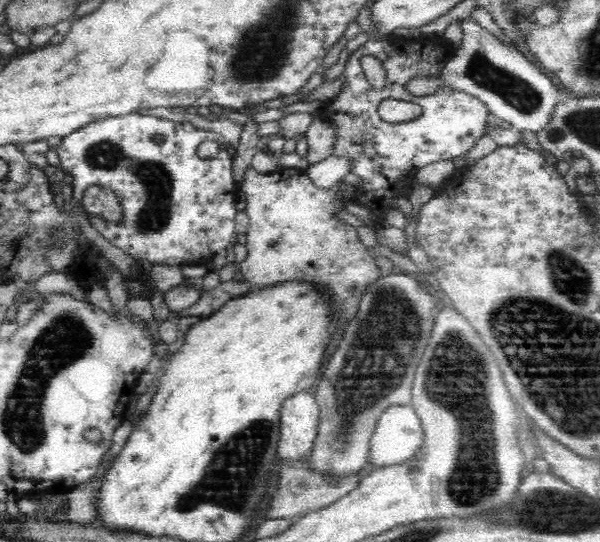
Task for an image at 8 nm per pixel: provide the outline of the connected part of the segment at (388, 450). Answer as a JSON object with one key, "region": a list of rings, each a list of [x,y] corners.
{"region":[[[389,406],[375,425],[369,463],[375,467],[402,464],[416,456],[423,442],[424,433],[414,407]]]}

